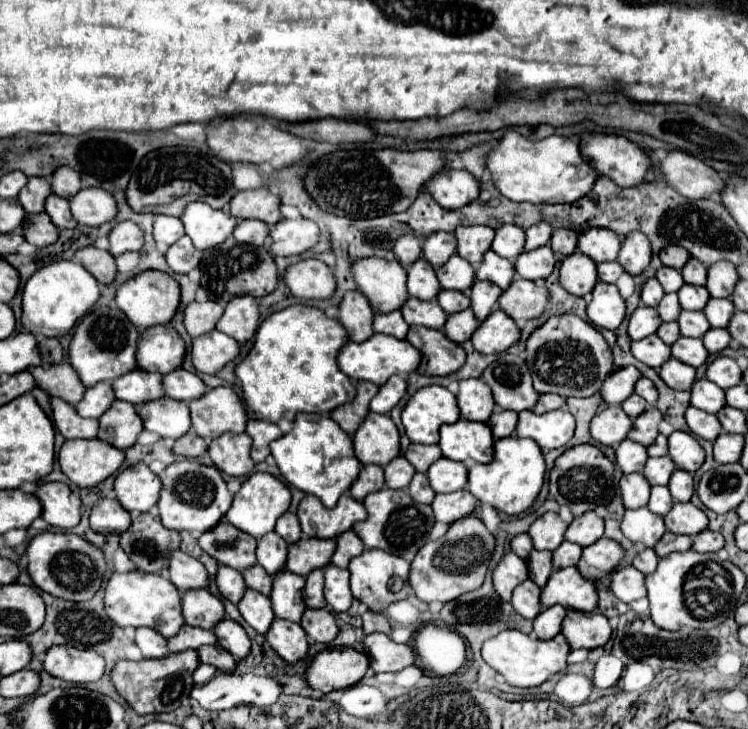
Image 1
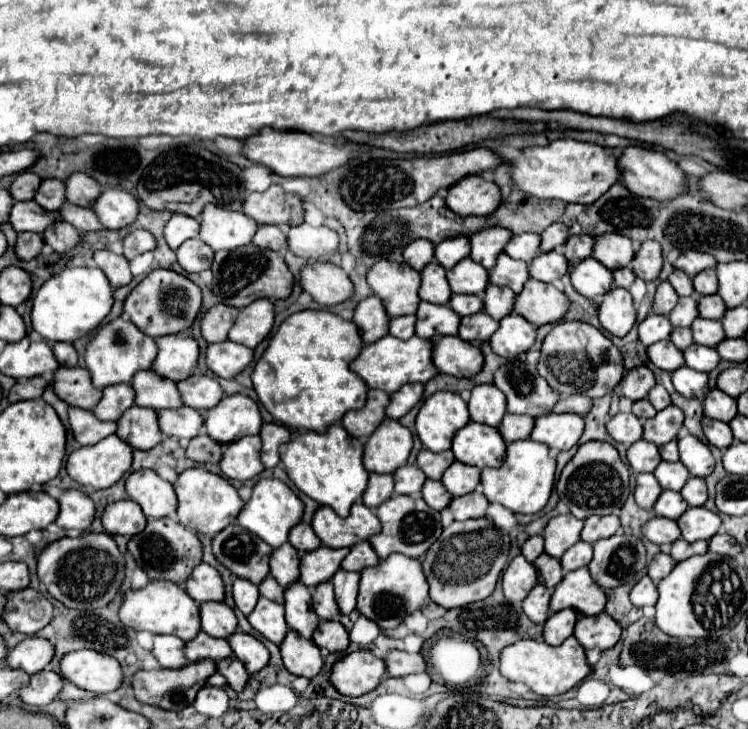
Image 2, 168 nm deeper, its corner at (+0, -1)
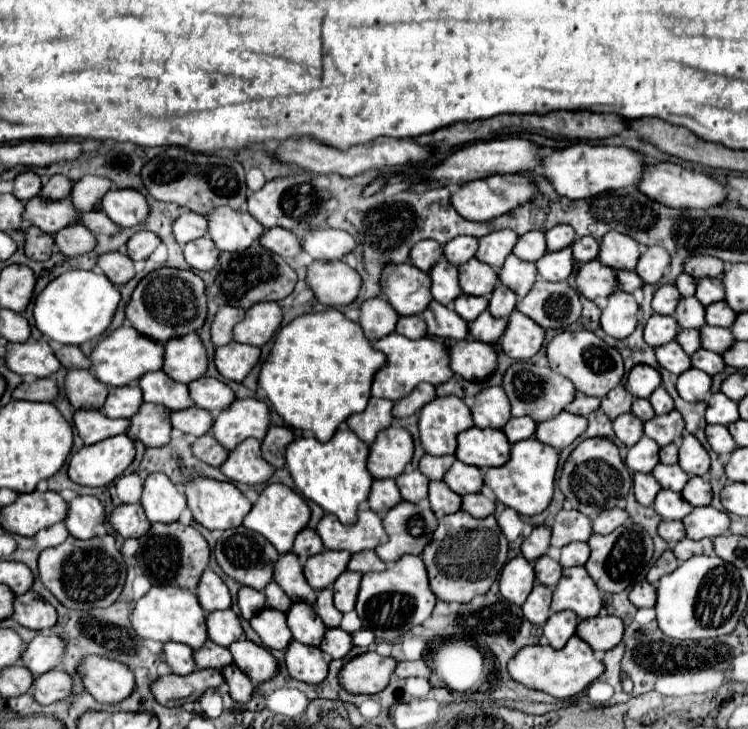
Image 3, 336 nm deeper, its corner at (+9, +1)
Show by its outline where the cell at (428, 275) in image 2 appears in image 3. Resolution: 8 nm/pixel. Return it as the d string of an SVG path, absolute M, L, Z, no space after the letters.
M447 259L439 261L431 271L431 293L433 293L433 299L443 303L443 305L449 305L455 297L461 295L461 285L459 285L459 269L455 265L451 265Z

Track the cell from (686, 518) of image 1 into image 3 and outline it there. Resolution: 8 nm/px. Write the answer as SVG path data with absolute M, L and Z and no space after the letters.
M695 507L689 517L683 519L685 531L689 539L715 539L719 535L725 535L729 531L731 519L725 511L719 511L715 507Z

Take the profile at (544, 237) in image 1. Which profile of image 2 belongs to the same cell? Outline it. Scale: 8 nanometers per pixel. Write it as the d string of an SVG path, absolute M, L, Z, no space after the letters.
M554 223L550 227L546 227L540 237L542 237L542 243L540 243L540 251L552 251L552 249L560 249L566 239L568 239L568 229L562 225L562 223Z

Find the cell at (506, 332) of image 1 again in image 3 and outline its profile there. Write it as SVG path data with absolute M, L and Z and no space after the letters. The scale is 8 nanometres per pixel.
M513 311L509 315L509 325L503 337L499 339L499 347L515 361L531 359L545 341L545 329L531 321L527 315Z

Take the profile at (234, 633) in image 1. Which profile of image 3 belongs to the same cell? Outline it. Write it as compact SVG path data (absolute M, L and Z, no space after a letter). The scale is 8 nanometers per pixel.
M235 641L229 647L237 667L255 683L265 683L279 673L277 659L269 653L269 649L255 645L253 641Z

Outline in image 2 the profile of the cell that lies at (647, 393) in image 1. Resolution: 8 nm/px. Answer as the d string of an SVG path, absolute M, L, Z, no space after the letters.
M656 385L656 387L648 393L648 401L654 405L656 411L660 411L660 409L664 409L664 407L670 405L670 395L668 395L668 391L666 391L662 385Z

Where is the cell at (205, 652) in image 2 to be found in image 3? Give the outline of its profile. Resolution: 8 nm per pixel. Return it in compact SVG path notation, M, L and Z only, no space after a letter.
M207 641L199 651L195 651L195 661L199 669L223 669L233 663L233 655L227 647Z

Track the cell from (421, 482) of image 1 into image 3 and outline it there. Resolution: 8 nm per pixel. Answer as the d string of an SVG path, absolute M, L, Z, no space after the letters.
M431 481L429 483L429 503L435 513L437 511L457 513L461 509L461 497L455 491L451 491L445 481Z

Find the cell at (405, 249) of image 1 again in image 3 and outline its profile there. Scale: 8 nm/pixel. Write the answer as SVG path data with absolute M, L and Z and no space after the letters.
M425 239L419 241L413 249L411 249L411 261L415 267L419 267L421 271L429 271L439 259L443 259L443 247L441 243L433 241L433 239Z

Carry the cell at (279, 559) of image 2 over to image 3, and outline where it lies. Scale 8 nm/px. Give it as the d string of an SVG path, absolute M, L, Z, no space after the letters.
M285 553L277 561L277 573L275 583L281 585L281 589L291 597L291 601L301 601L307 605L313 605L317 599L317 593L309 587L309 583L303 577L303 567L295 553Z

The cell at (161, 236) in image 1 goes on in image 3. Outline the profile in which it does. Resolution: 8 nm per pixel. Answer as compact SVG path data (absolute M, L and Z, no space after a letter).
M183 209L179 219L173 223L173 231L175 231L175 237L177 237L179 245L183 247L185 243L207 235L207 219L199 213Z

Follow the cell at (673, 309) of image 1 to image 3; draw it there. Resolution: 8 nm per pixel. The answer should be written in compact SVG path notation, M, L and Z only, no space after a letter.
M685 297L677 305L675 317L683 329L701 329L705 325L705 307L695 297Z

